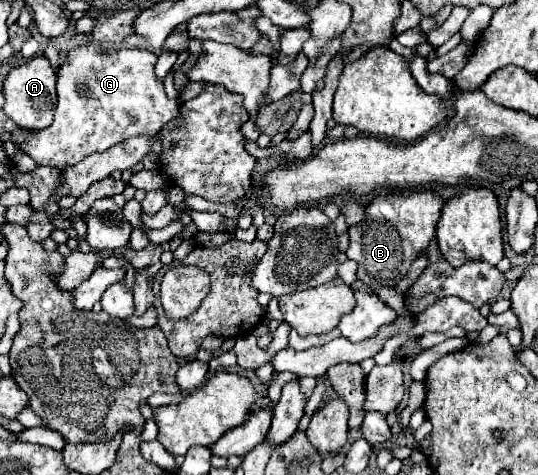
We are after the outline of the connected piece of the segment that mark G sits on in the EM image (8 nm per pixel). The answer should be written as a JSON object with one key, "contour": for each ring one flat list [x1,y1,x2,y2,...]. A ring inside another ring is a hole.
{"contour":[[80,45,70,49,64,65,58,71,58,105,54,109,54,121,50,127,38,131,34,137,22,143,22,151,30,155,38,165,50,167,70,167,82,161,92,153,104,153,116,143,124,139,144,135,156,135,168,121,176,119,180,113,180,103,170,101,164,93,164,85,158,81,154,73,156,55,146,49,114,49,102,51,100,45]]}

